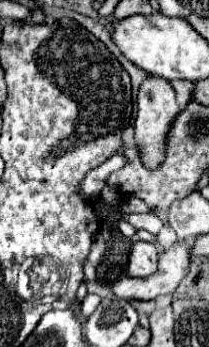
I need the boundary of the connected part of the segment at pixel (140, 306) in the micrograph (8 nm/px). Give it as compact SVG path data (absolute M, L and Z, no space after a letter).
M129 301L129 305L139 313L139 325L149 327L149 315L155 309L155 301Z

